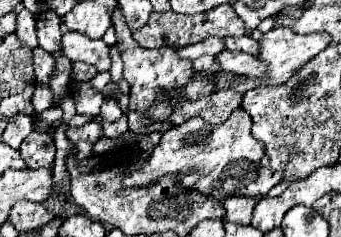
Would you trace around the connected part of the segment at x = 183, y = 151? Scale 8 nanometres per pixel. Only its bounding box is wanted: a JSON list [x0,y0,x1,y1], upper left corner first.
[124,107,282,201]

